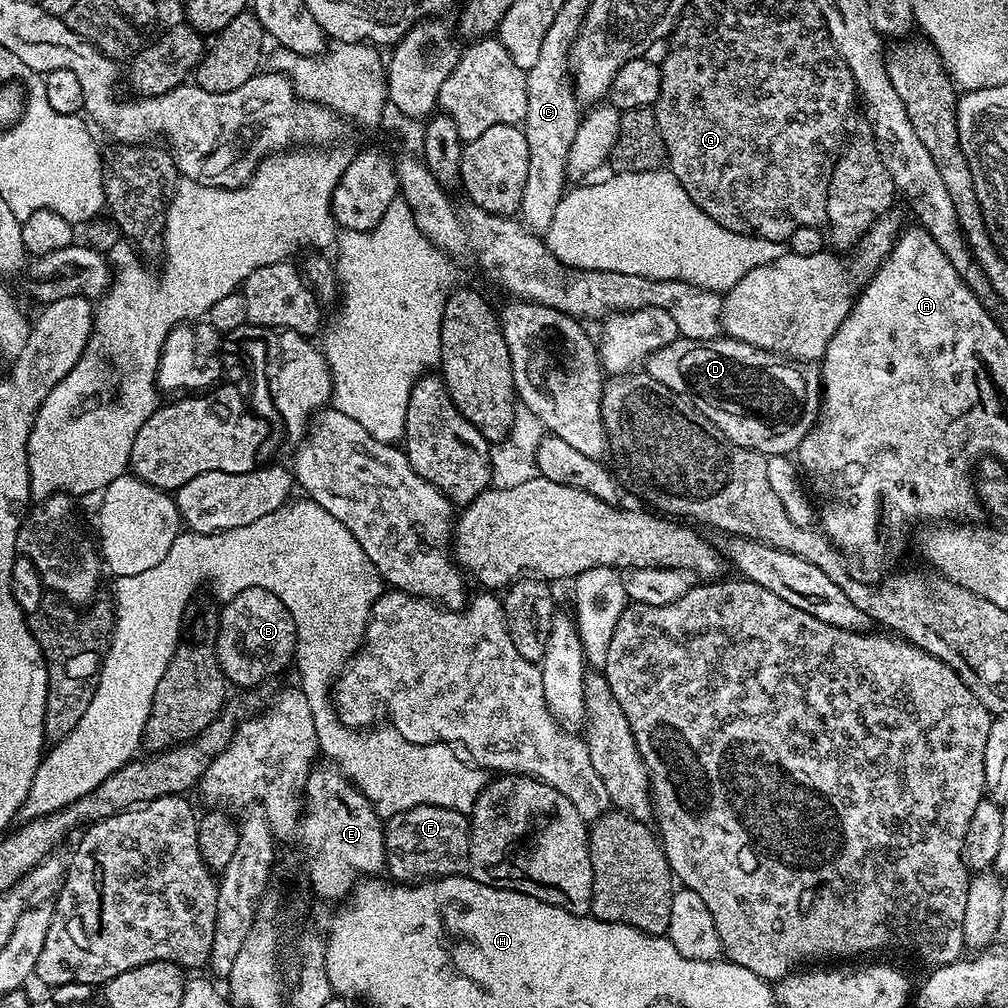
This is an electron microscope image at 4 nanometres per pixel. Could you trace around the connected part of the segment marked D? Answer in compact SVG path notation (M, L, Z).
M677 338L649 354L646 371L650 378L662 382L662 386L692 401L703 416L710 418L710 422L714 422L714 426L718 426L718 430L730 438L730 442L746 446L763 456L788 456L795 453L802 438L806 438L806 434L815 428L820 418L822 385L820 370L815 363L778 356L775 352L767 352L741 340Z

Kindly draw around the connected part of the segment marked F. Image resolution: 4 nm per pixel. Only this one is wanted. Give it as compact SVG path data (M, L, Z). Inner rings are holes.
M414 806L410 810L402 810L398 814L387 817L384 826L384 845L388 848L387 863L392 864L391 875L401 881L408 882L413 878L435 878L438 876L459 876L468 872L470 858L469 817L458 810L446 810L446 806Z

